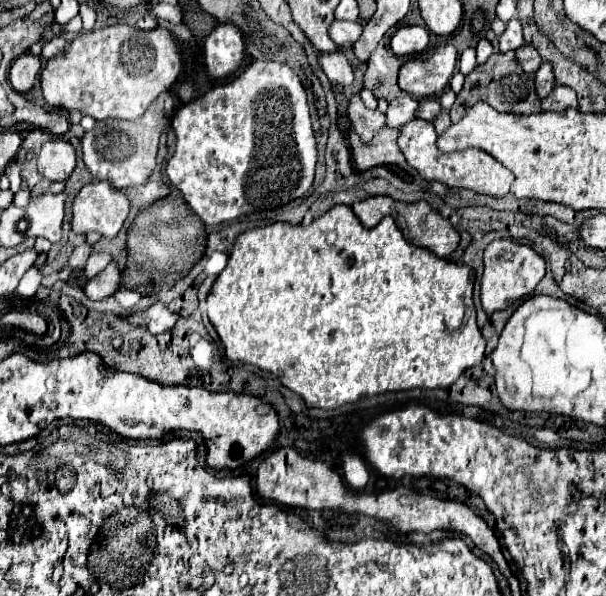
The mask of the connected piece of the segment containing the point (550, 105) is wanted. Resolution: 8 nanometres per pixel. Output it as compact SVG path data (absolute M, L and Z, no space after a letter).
M557 85L553 93L541 101L543 111L555 111L555 113L565 113L567 109L577 109L577 97L575 91L563 85Z

